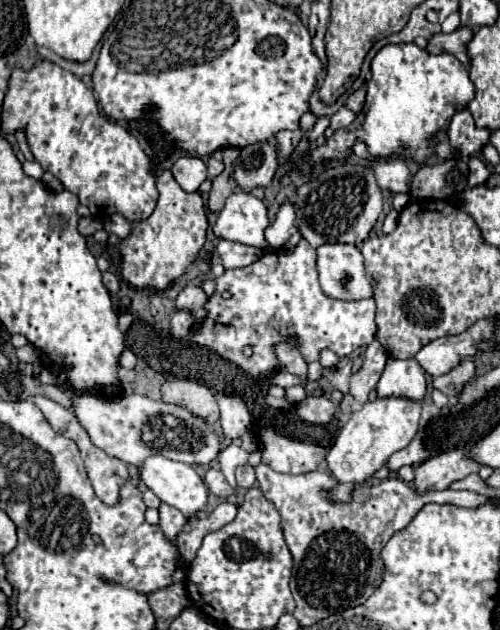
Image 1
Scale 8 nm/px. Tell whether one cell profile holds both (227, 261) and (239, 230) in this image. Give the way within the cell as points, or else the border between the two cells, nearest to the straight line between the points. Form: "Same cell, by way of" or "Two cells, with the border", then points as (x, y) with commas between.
Two cells, with the border (219, 239), (240, 242), (240, 244), (247, 244), (248, 246), (261, 248), (263, 251), (266, 251)

